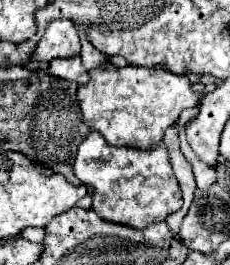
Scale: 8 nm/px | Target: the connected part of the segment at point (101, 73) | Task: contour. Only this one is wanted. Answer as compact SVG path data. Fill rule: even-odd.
M111 63L89 71L89 83L79 85L77 99L83 111L83 119L91 125L91 129L97 129L109 145L125 145L139 149L151 149L159 145L163 141L165 129L177 121L181 111L199 105L199 93L193 91L193 83L187 75L173 75L163 69L145 69L135 65L117 67Z

